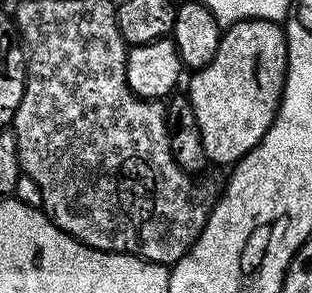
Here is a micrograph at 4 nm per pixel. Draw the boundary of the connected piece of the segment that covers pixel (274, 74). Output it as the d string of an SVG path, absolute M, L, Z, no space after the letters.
M250 19L229 25L221 32L214 59L191 74L192 82L186 90L187 99L194 107L194 116L198 118L198 127L202 127L202 147L206 147L206 155L213 166L235 165L260 142L266 131L270 131L270 123L274 123L284 97L287 70L288 37L284 34L283 24Z

